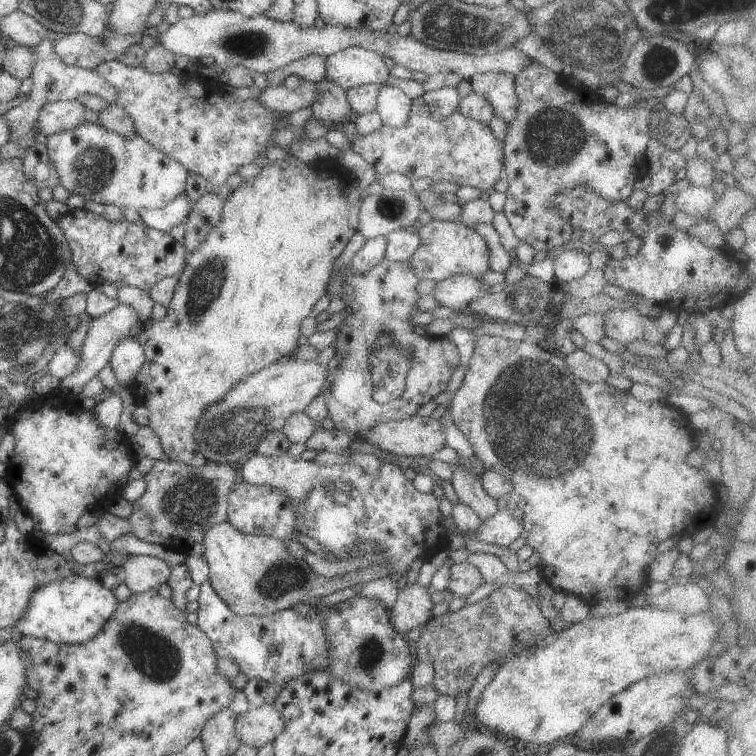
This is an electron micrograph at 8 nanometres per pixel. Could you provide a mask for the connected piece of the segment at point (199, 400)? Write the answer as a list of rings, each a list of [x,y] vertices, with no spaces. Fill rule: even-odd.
[[[292,155],[286,156],[286,160],[278,159],[265,167],[259,174],[254,177],[248,177],[240,187],[232,190],[229,199],[223,204],[223,211],[218,226],[215,226],[200,244],[200,248],[189,252],[186,257],[183,274],[180,276],[176,285],[170,304],[167,306],[167,315],[160,321],[150,320],[147,324],[140,326],[135,335],[138,342],[145,350],[145,359],[141,369],[138,371],[134,382],[132,382],[132,393],[137,402],[148,408],[150,427],[161,440],[164,452],[169,456],[170,461],[176,461],[184,465],[201,467],[206,464],[204,455],[199,452],[193,432],[200,415],[211,404],[221,401],[222,397],[231,390],[231,388],[241,380],[248,378],[256,371],[278,362],[285,358],[291,357],[296,351],[297,340],[300,333],[300,323],[308,317],[314,305],[327,292],[327,282],[331,279],[332,268],[336,258],[344,252],[346,244],[356,232],[359,225],[359,212],[363,201],[363,194],[352,186],[352,180],[340,180],[331,178],[328,174],[336,174],[338,168],[326,170],[320,161],[305,163]]]

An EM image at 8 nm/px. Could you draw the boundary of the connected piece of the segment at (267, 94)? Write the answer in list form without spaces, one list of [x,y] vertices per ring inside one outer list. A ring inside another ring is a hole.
[[[304,81],[297,89],[289,89],[284,85],[264,89],[257,101],[260,105],[274,112],[285,114],[310,107],[317,91],[317,84]]]

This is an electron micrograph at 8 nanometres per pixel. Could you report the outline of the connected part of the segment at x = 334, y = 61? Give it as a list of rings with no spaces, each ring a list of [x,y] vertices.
[[[348,47],[344,50],[335,52],[325,59],[326,78],[336,82],[345,91],[349,88],[377,84],[386,84],[388,80],[389,69],[384,63],[384,57],[376,51],[368,50],[362,47]]]

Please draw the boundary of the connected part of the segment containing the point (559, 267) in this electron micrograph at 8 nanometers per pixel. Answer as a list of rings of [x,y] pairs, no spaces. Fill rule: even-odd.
[[[580,249],[562,250],[555,256],[555,282],[560,286],[584,276],[591,269],[589,255]]]

